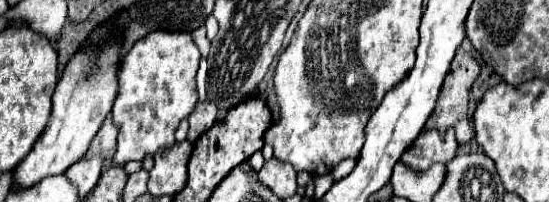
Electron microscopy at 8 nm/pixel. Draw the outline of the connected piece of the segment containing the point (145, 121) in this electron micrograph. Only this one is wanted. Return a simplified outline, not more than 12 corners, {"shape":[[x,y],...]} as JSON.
{"shape":[[153,31],[121,63],[115,165],[175,143],[199,99],[191,33]]}

